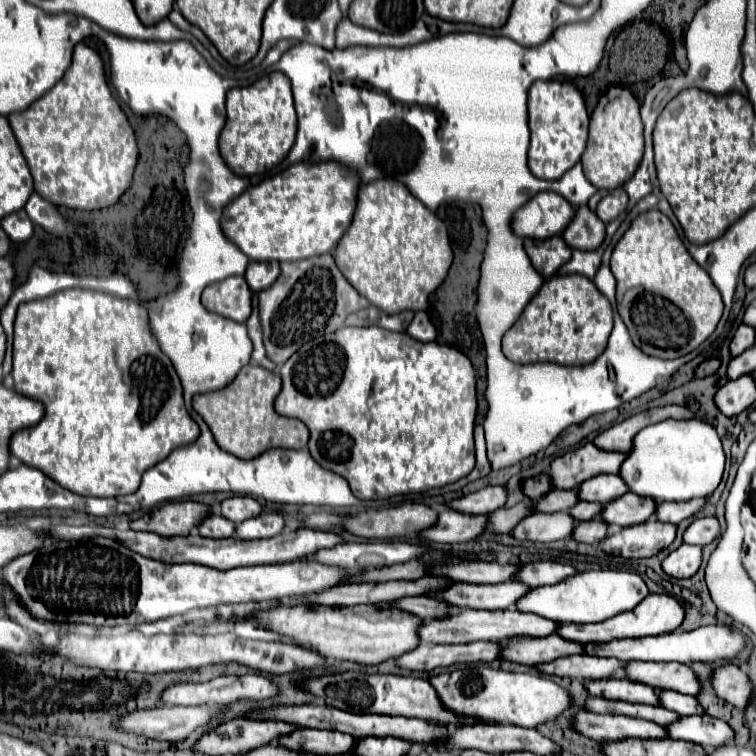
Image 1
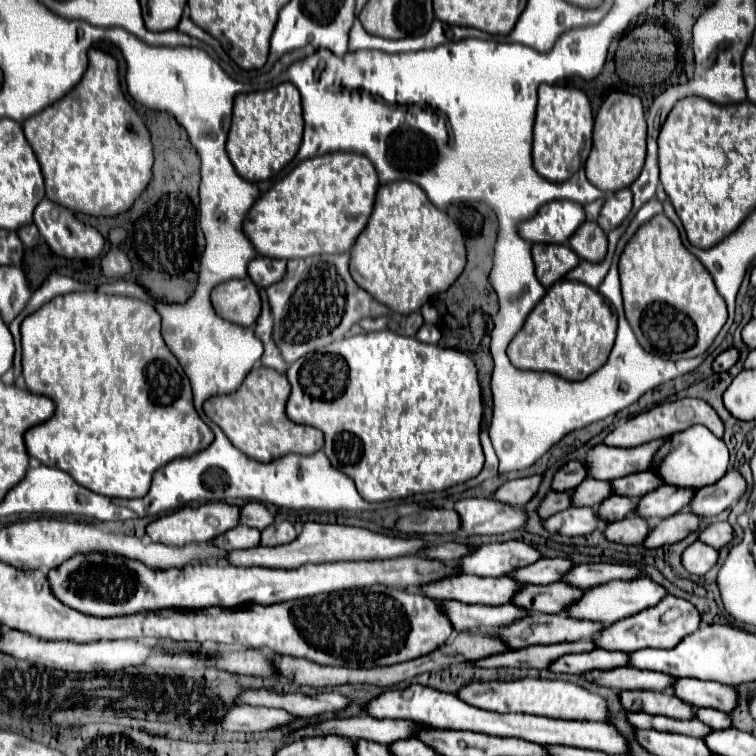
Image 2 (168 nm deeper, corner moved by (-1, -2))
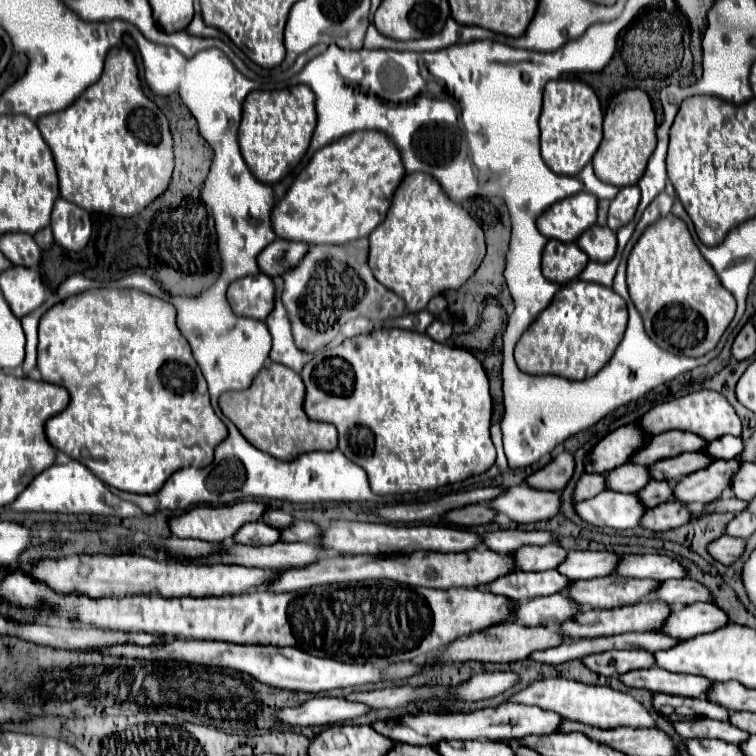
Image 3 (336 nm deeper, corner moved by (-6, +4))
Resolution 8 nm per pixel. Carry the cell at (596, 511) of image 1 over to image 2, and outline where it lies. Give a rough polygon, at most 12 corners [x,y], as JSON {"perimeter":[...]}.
{"perimeter":[[609,496],[597,512],[603,520],[623,520],[633,514],[635,498]]}

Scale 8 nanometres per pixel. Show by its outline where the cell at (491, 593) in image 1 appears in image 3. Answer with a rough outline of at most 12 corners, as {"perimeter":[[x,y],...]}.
{"perimeter":[[604,576],[566,590],[582,608],[620,608],[656,592],[650,578]]}

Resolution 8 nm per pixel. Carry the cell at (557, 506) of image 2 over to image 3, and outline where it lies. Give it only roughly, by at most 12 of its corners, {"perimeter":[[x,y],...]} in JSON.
{"perimeter":[[584,474],[574,500],[588,500],[606,490],[606,474]]}

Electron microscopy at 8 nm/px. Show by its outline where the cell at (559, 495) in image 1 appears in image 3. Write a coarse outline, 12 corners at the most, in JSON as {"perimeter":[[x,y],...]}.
{"perimeter":[[628,462],[608,474],[608,488],[640,492],[652,480],[646,466]]}

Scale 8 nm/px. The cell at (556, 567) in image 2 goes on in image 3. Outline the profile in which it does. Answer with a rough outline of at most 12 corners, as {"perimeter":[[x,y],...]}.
{"perimeter":[[570,550],[558,572],[570,580],[610,576],[622,556]]}

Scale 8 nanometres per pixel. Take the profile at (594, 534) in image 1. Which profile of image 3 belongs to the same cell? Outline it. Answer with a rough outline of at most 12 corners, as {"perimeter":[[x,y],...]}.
{"perimeter":[[678,500],[650,508],[642,526],[672,530],[690,522],[692,510]]}

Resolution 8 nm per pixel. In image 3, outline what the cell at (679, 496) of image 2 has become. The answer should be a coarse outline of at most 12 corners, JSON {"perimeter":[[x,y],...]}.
{"perimeter":[[714,460],[680,480],[680,502],[714,502],[742,460]]}

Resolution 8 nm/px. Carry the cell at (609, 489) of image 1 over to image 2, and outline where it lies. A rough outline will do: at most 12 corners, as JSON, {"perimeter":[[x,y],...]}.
{"perimeter":[[653,472],[613,480],[613,494],[641,498],[661,484]]}

